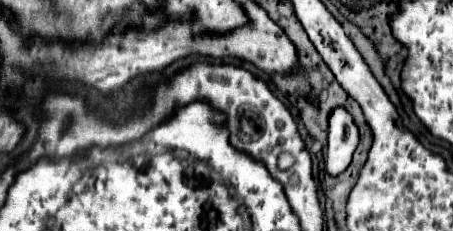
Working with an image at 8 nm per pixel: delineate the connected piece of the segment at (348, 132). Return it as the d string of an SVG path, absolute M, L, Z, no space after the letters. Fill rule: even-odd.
M338 107L328 121L328 149L326 149L326 171L332 177L338 177L352 161L352 155L358 147L360 133L352 115Z

